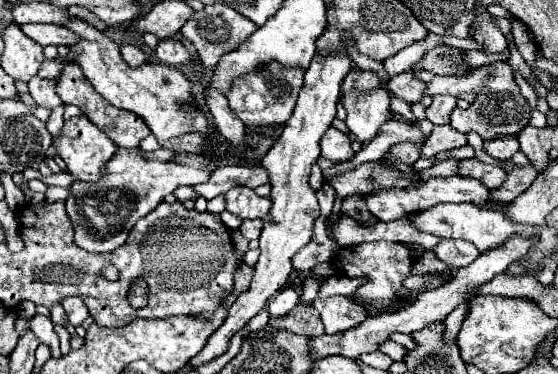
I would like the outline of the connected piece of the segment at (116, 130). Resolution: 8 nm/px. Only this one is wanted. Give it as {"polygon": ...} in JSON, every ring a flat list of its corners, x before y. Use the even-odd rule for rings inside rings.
{"polygon":[[65,64,61,76,57,78,57,94,61,96,63,104,75,104,79,106,85,116,99,128,103,130,119,148,139,148,139,142,151,134,151,130,147,130,147,124,137,116,131,114,127,110,119,110,113,108,109,102,103,102,103,98,99,98,99,94,95,94,95,88,91,86,91,82,87,82,87,78,83,76,83,72,79,70,79,66,75,64]]}

